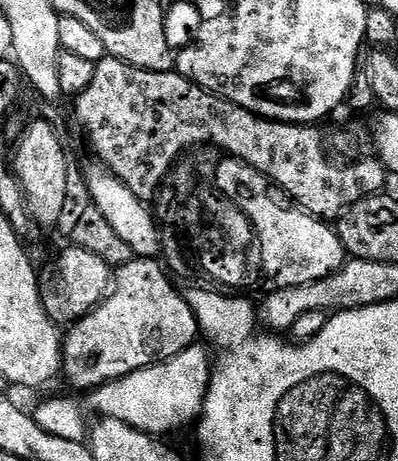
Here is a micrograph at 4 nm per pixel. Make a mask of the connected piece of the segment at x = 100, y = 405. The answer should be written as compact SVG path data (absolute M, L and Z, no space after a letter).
M200 345L187 346L178 352L178 356L167 358L165 362L156 362L153 366L130 372L124 378L105 382L87 395L89 408L97 410L97 415L122 420L122 424L130 424L143 434L153 436L180 430L187 422L195 423L204 408L210 377L209 347Z

